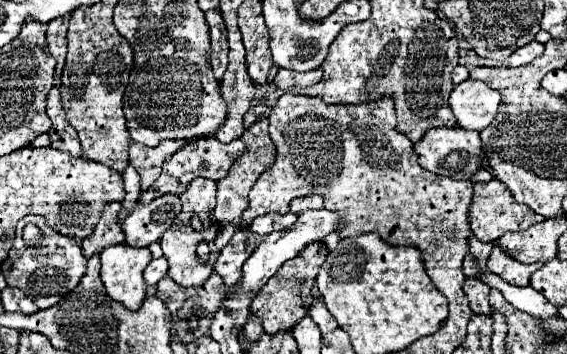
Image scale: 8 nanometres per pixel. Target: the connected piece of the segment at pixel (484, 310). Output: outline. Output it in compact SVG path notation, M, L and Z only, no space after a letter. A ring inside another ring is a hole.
M466 279L464 293L468 295L468 301L470 301L470 307L472 307L474 313L492 315L492 307L490 307L489 303L490 287L488 287L488 283L482 283L480 279Z

